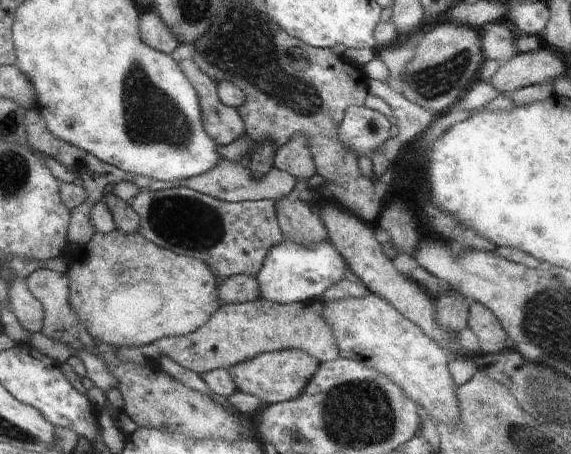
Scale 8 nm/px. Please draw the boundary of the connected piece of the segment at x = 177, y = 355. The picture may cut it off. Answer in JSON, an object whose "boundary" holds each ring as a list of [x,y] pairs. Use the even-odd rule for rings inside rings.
{"boundary":[[[259,298],[245,303],[222,304],[211,319],[189,335],[163,338],[139,347],[122,347],[117,351],[121,363],[139,363],[143,358],[158,360],[159,355],[167,355],[177,365],[195,374],[213,369],[227,369],[245,359],[253,359],[261,353],[273,353],[283,349],[301,349],[315,357],[320,363],[339,358],[335,335],[327,321],[323,319],[323,302],[320,298],[297,301],[281,305],[269,303]]]}

